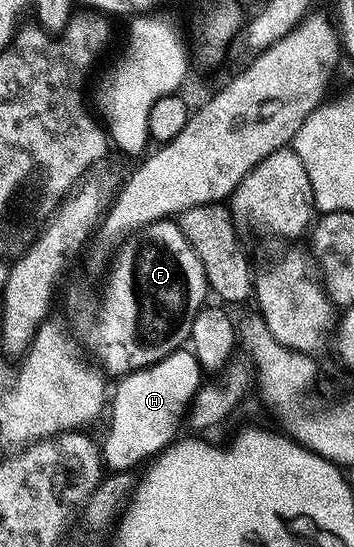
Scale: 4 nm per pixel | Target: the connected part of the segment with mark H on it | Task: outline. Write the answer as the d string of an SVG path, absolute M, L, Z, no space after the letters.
M181 350L172 352L166 358L159 360L142 371L132 372L117 381L114 396L110 398L110 428L106 440L101 443L101 452L104 455L104 465L111 472L127 472L138 468L142 460L149 461L159 455L169 444L173 443L179 435L180 424L183 425L187 411L191 407L193 398L199 392L204 372L199 364L197 353Z

